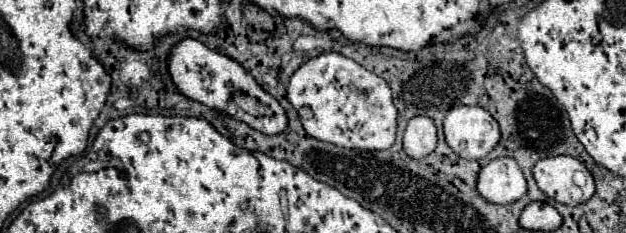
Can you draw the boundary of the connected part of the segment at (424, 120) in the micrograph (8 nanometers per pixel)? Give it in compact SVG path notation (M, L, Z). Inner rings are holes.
M413 117L407 123L405 135L403 135L403 149L409 157L425 157L429 153L433 153L437 145L437 129L433 119L429 117Z

